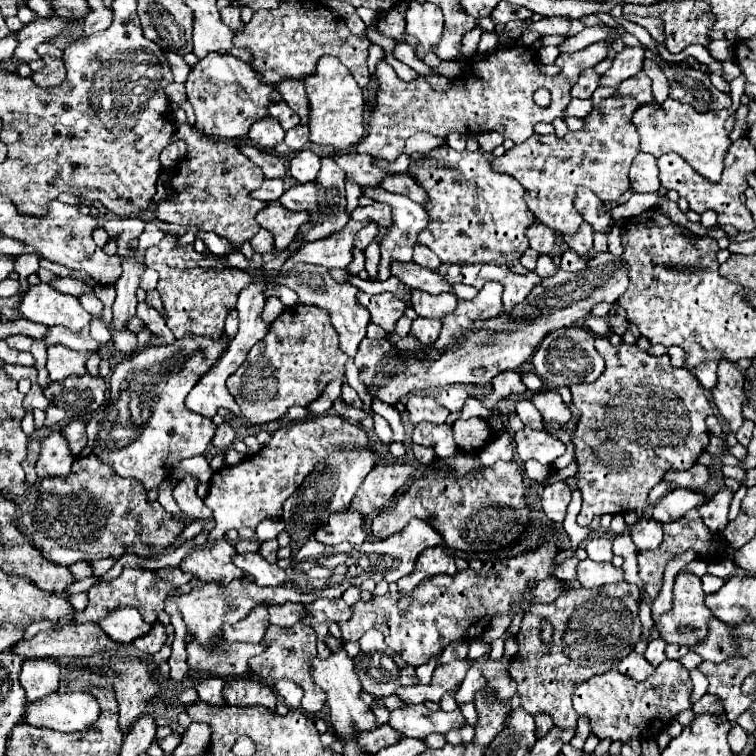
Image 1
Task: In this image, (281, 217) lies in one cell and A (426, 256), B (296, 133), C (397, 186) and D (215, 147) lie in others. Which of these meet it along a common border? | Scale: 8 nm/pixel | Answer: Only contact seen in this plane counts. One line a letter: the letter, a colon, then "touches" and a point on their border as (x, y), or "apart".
A: apart
B: apart
C: apart
D: touches (256, 215)

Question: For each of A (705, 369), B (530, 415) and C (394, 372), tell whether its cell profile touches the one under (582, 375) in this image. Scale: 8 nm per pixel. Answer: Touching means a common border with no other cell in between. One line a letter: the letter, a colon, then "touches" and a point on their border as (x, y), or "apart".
A: apart
B: apart
C: touches (548, 333)

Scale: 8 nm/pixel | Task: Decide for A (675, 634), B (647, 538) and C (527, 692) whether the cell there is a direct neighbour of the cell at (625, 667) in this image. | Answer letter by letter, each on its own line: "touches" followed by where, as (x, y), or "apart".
A: apart
B: apart
C: touches (624, 657)

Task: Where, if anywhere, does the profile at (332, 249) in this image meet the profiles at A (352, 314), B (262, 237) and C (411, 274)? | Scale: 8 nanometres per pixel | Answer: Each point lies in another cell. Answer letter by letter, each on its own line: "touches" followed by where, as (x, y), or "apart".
A: touches (306, 264)
B: apart
C: apart

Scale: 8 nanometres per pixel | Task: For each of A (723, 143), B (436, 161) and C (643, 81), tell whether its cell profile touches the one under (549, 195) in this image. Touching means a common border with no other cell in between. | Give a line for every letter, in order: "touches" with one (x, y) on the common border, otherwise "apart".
A: touches (636, 128)
B: touches (518, 182)
C: touches (629, 97)

